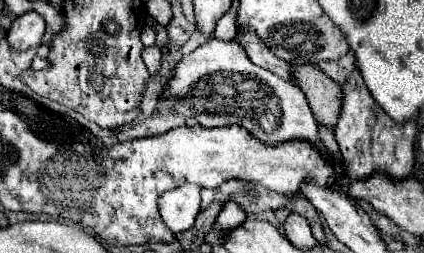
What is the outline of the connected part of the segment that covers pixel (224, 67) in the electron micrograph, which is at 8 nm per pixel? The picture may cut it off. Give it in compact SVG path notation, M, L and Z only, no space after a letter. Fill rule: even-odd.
M211 38L191 54L185 54L165 80L159 98L171 100L171 108L177 114L195 118L205 128L239 124L265 144L309 140L309 144L317 144L325 156L331 156L319 136L319 124L301 88L255 66L235 40L221 42Z

